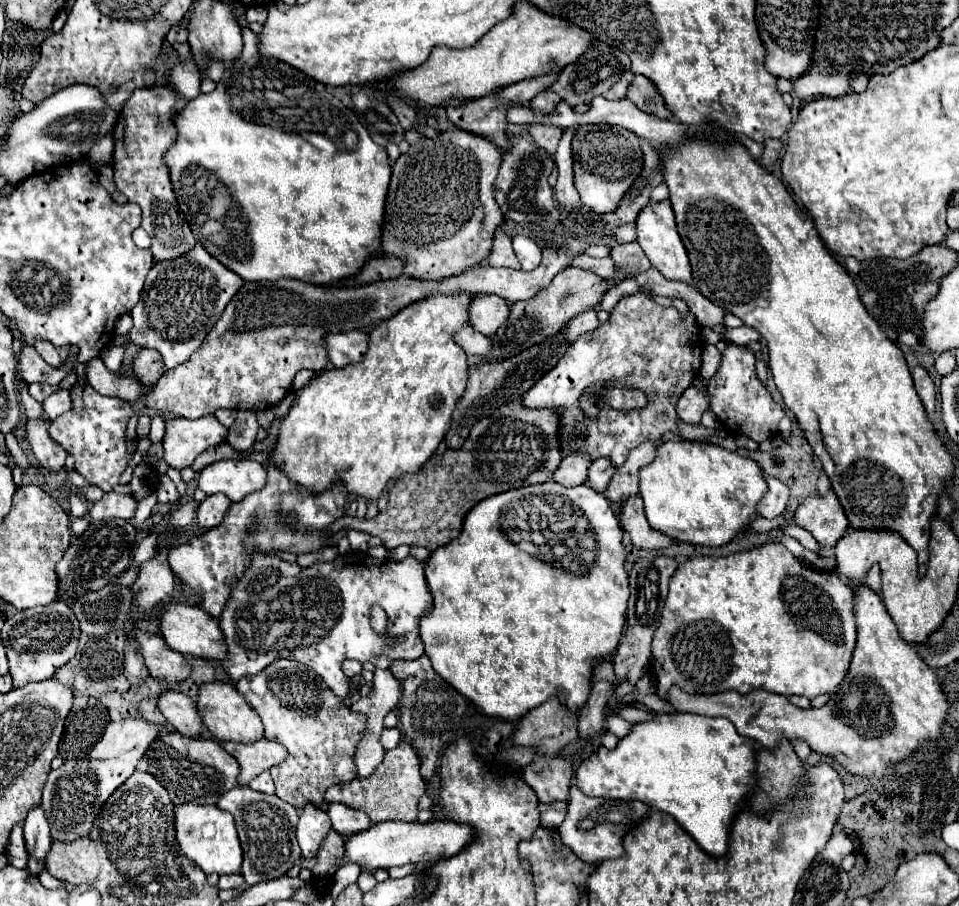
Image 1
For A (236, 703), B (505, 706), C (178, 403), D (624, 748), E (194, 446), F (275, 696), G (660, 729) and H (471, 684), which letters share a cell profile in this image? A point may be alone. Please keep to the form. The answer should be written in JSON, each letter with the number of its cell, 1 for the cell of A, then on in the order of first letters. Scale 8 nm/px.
{"A":1,"B":2,"C":3,"D":4,"E":5,"F":6,"G":4,"H":2}

